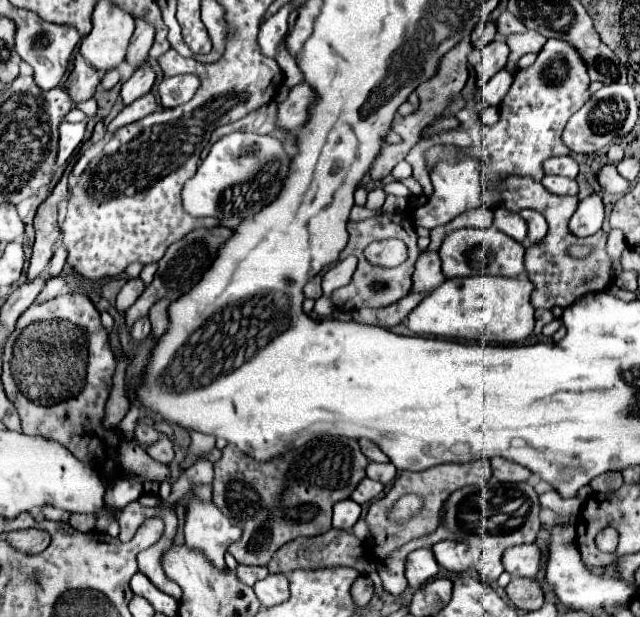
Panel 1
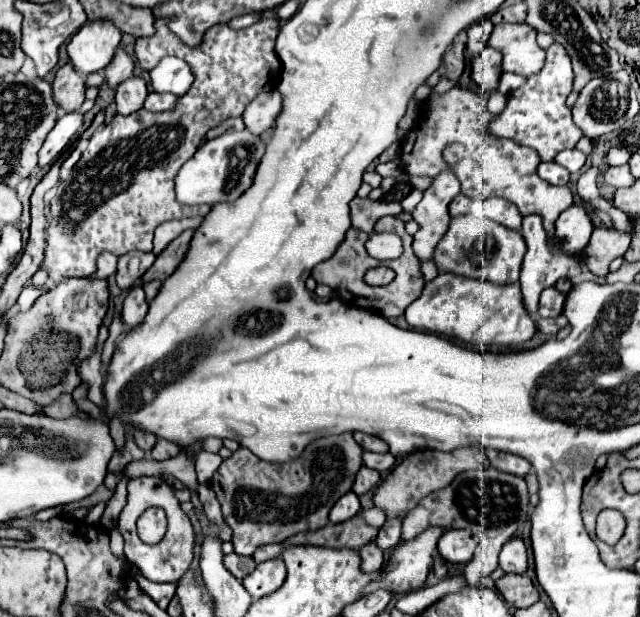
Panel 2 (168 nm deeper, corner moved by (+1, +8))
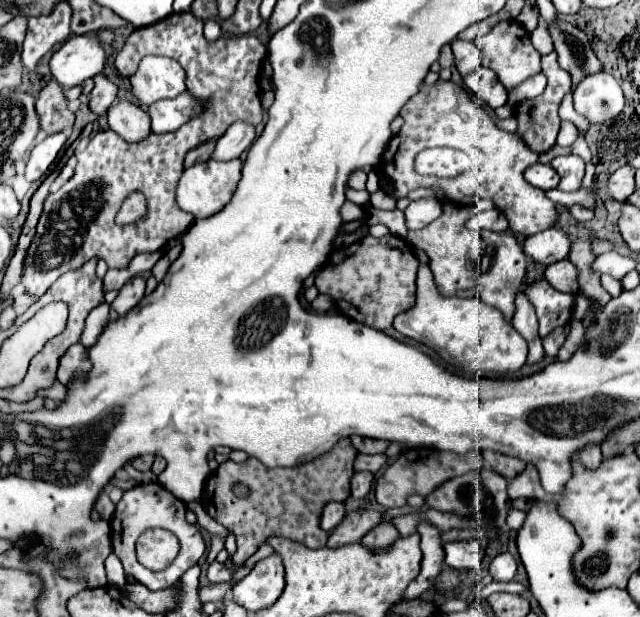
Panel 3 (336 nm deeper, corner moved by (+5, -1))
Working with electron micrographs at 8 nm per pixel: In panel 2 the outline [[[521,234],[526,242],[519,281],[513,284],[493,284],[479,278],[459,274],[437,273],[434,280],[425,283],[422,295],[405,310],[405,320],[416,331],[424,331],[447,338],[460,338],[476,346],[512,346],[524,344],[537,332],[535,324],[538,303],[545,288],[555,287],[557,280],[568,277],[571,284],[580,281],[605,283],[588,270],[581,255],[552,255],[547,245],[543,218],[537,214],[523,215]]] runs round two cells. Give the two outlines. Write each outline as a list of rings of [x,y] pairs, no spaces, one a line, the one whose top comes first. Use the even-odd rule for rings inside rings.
[[[523,215],[521,234],[526,242],[527,250],[522,261],[519,282],[521,284],[526,310],[528,310],[529,315],[537,316],[538,303],[542,291],[545,288],[555,287],[557,280],[561,278],[568,277],[573,285],[578,284],[580,281],[588,280],[605,283],[605,278],[599,278],[588,270],[581,255],[552,255],[552,252],[549,252],[543,218],[540,217],[540,215]]]
[[[437,273],[434,280],[425,283],[422,295],[414,300],[404,314],[411,329],[460,338],[476,346],[512,346],[524,344],[537,332],[536,318],[529,315],[519,281],[513,284],[493,284],[479,278],[459,274]]]

